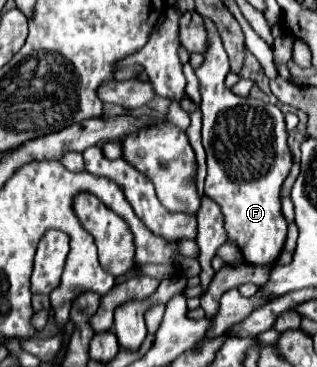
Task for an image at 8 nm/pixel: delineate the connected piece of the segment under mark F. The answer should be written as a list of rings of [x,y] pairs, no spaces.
[[[206,19],[206,27],[210,31],[210,49],[206,51],[204,65],[196,69],[196,77],[200,79],[200,91],[202,91],[202,105],[200,105],[202,119],[204,119],[202,143],[204,143],[206,159],[208,159],[204,195],[220,205],[228,241],[232,241],[240,249],[244,261],[248,265],[274,265],[284,247],[286,225],[288,225],[280,207],[280,187],[292,165],[292,155],[286,143],[288,133],[286,133],[284,115],[276,105],[252,99],[252,97],[238,97],[226,87],[224,77],[230,71],[228,55],[222,47],[216,25],[210,19]]]

